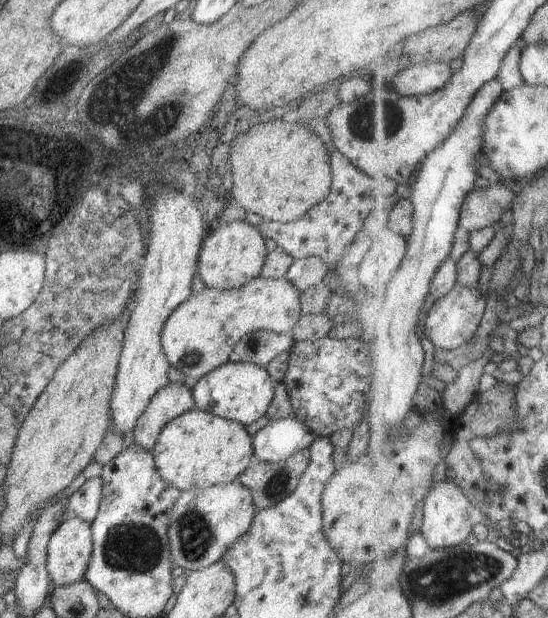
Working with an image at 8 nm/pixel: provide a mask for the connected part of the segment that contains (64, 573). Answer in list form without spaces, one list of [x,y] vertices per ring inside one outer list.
[[[73,515],[66,517],[47,545],[46,567],[52,584],[62,587],[84,580],[92,549],[90,523]]]

